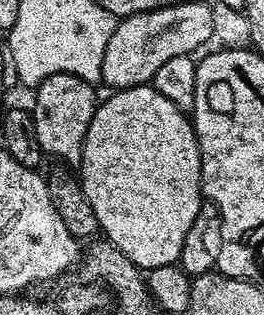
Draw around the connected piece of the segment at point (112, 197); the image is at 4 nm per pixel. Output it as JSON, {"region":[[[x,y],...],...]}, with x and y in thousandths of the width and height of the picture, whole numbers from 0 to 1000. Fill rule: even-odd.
{"region":[[[572,263],[527,273],[496,273],[485,283],[458,283],[417,298],[409,321],[371,324],[352,378],[337,390],[337,416],[322,429],[307,517],[292,527],[292,571],[314,590],[318,625],[337,632],[352,657],[352,676],[367,689],[367,708],[386,749],[417,765],[424,778],[473,806],[523,854],[545,860],[667,838],[686,810],[686,784],[701,771],[701,746],[716,746],[716,721],[731,721],[731,695],[746,695],[746,670],[761,648],[761,505],[754,502],[754,457],[739,438],[739,400],[727,375],[705,356],[682,349],[652,324],[610,302]]]}

